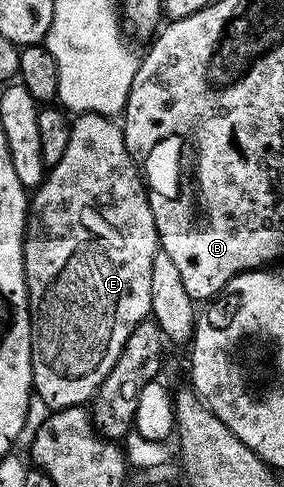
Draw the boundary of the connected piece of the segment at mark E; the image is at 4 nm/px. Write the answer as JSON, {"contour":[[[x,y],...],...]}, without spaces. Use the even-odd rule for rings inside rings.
{"contour":[[[82,113],[71,120],[69,147],[61,157],[61,162],[50,165],[44,175],[42,184],[34,189],[29,200],[27,227],[23,237],[23,269],[27,293],[31,303],[31,383],[34,395],[40,396],[48,406],[56,408],[77,408],[86,405],[98,392],[101,382],[105,382],[105,374],[113,370],[121,350],[125,346],[129,334],[137,325],[151,316],[151,291],[153,290],[153,258],[161,251],[159,246],[159,232],[153,222],[153,210],[147,201],[147,185],[132,160],[129,150],[125,146],[122,127],[112,117],[99,113]]]}

